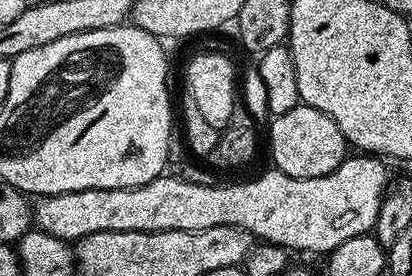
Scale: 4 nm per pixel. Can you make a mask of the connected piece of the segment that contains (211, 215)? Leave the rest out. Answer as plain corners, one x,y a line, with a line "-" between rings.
349,155
346,156
342,165
335,167
335,171
331,171
327,175
319,175
315,179
299,179
286,173
280,173
276,167
273,167
270,168
270,173
261,173
258,177
251,178
250,181
237,181
234,185
200,185
197,181
184,181
181,177
162,175
155,178
151,183
140,185
134,189
88,189
87,191
71,191
70,193
42,197
32,206
33,220
36,228
43,230
47,235
55,235
59,240
70,243
76,243
87,235
95,235
103,231
143,231
144,233
154,233
155,231
199,231
207,227
230,225
231,227
239,227
243,231
247,231
254,239
260,239
262,242
271,245
281,245
284,249
290,251
302,249
305,253
328,255
332,253
335,247
339,247
339,243
347,243
347,239
355,239
355,235
374,232
381,199
385,196
385,190
391,181
391,178
385,174
385,165
386,162
376,155

